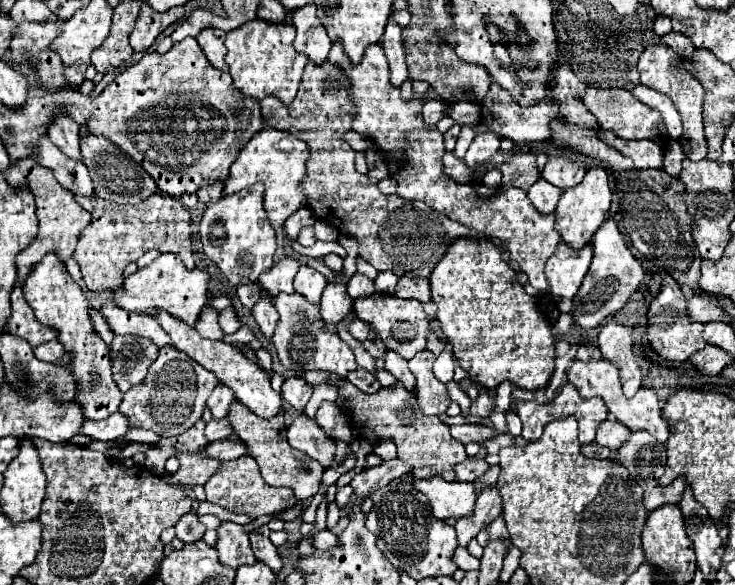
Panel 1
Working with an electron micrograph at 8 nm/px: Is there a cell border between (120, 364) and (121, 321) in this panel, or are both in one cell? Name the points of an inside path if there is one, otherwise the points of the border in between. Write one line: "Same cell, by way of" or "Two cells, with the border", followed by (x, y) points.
Two cells, with the border (115, 335), (140, 336), (141, 338), (146, 338), (147, 340), (150, 340), (150, 343), (155, 344), (155, 346), (157, 346), (157, 348), (159, 349)

